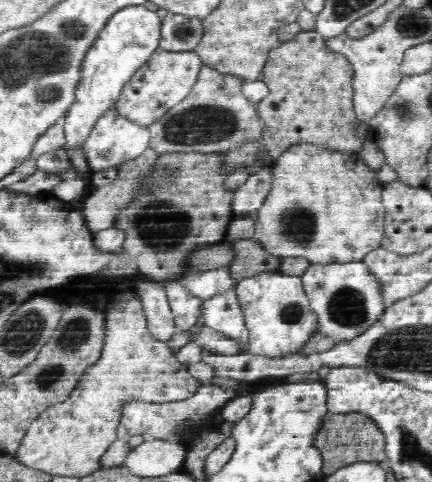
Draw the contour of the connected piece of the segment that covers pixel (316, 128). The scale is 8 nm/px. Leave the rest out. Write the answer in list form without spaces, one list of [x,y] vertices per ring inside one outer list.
[[[301,31],[268,53],[261,79],[270,91],[258,102],[257,114],[264,123],[261,141],[272,164],[287,148],[306,141],[341,152],[360,152],[363,142],[357,133],[359,120],[354,109],[353,78],[348,57],[329,49],[325,39],[315,31]]]

